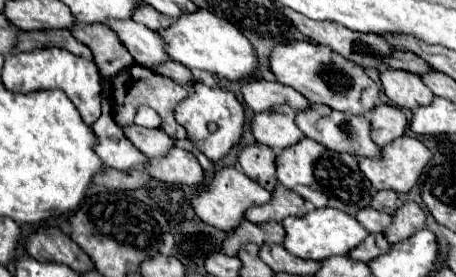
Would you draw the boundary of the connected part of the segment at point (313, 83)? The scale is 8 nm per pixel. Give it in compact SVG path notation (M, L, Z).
M296 40L296 44L276 44L270 56L270 70L278 82L302 92L312 104L326 104L334 110L358 116L366 116L378 104L380 88L366 70L322 44L306 40Z

